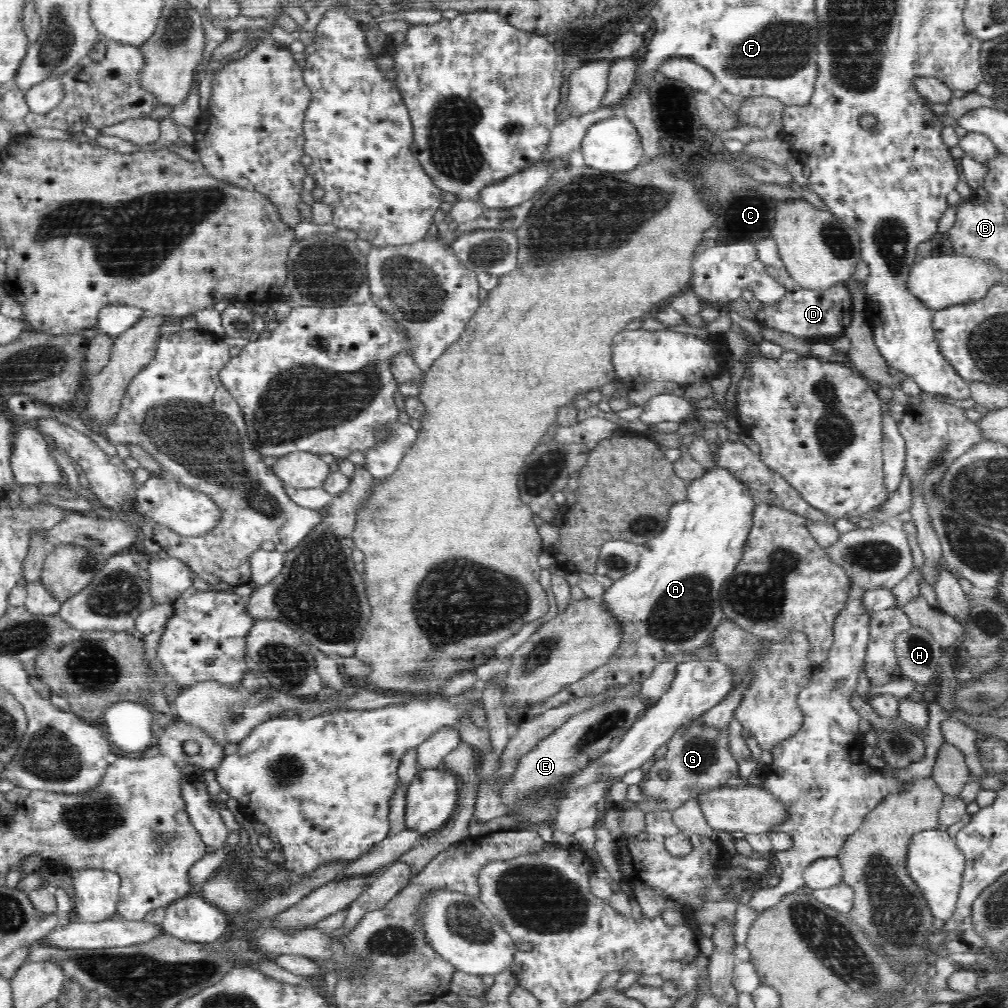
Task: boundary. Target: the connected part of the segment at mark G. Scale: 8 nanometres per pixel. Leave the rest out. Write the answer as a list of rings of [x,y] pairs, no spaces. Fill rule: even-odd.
[[[699,717],[682,724],[676,734],[666,742],[654,765],[650,767],[648,780],[639,788],[645,799],[637,804],[645,813],[676,810],[686,800],[695,799],[703,792],[725,787],[730,778],[739,776],[739,766],[735,756],[729,750],[729,732],[727,728],[712,728],[699,721]],[[667,770],[669,779],[662,781],[658,772]]]

